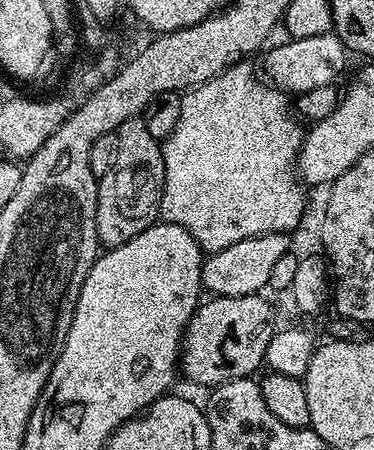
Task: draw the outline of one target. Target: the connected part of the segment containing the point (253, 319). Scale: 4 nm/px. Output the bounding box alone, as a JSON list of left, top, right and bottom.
[180,294,276,389]

